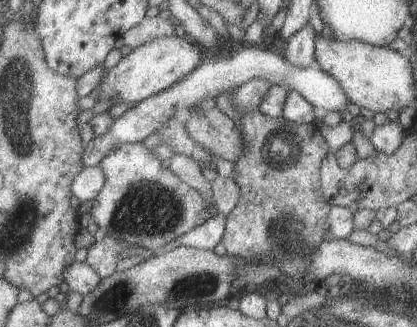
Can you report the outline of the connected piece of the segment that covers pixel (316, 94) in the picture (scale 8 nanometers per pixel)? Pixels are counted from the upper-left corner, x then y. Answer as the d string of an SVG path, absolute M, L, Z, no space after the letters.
M237 42L231 46L231 53L227 55L222 53L205 55L200 64L179 82L173 83L168 89L159 94L151 95L139 101L131 109L126 110L118 119L115 119L106 133L94 136L87 143L87 147L83 149L83 155L81 155L81 163L84 167L97 166L97 163L116 146L123 145L123 143L141 142L145 137L153 134L154 130L165 119L178 116L184 120L193 107L205 104L207 99L214 101L217 95L229 91L231 87L233 89L239 88L245 81L249 81L253 77L265 79L265 81L269 81L271 86L287 87L287 89L295 91L319 114L337 111L346 116L345 107L349 101L345 98L341 85L333 77L316 66L295 67L295 65L287 65L278 51L274 52L261 46L249 46Z

